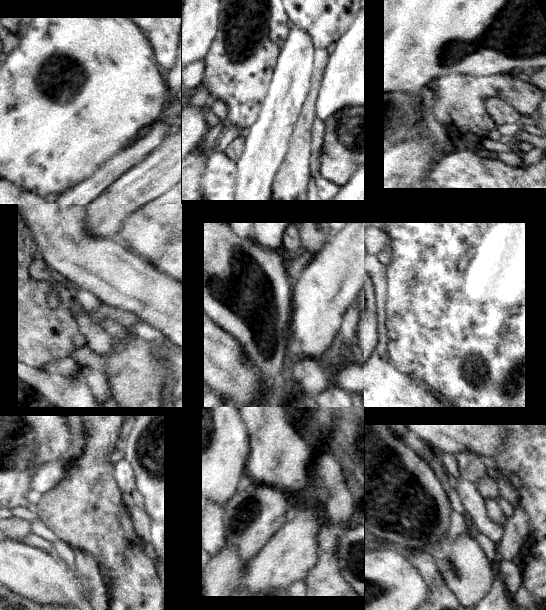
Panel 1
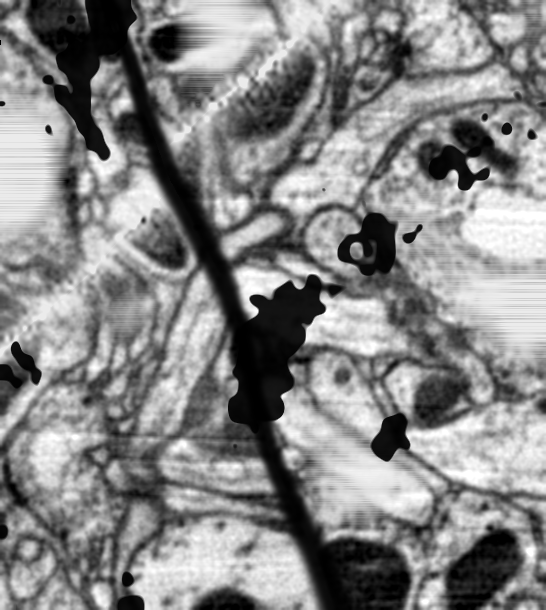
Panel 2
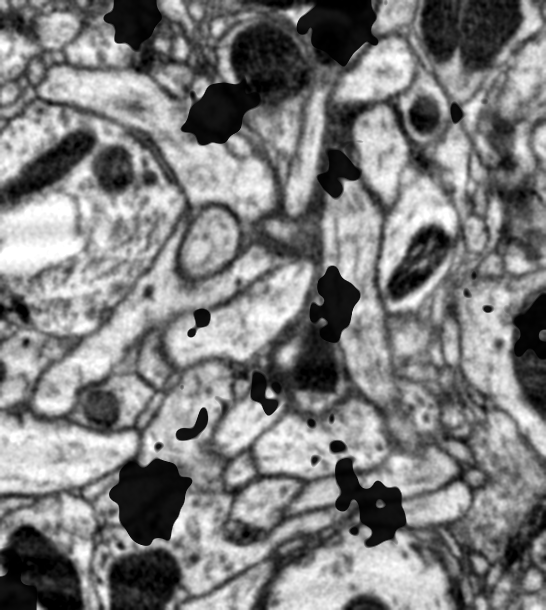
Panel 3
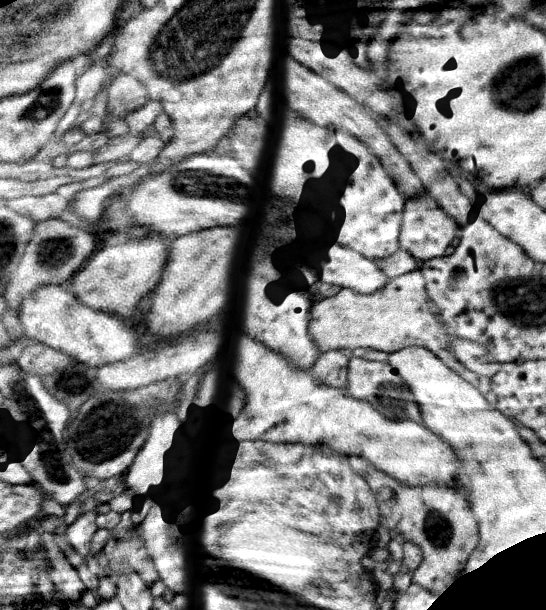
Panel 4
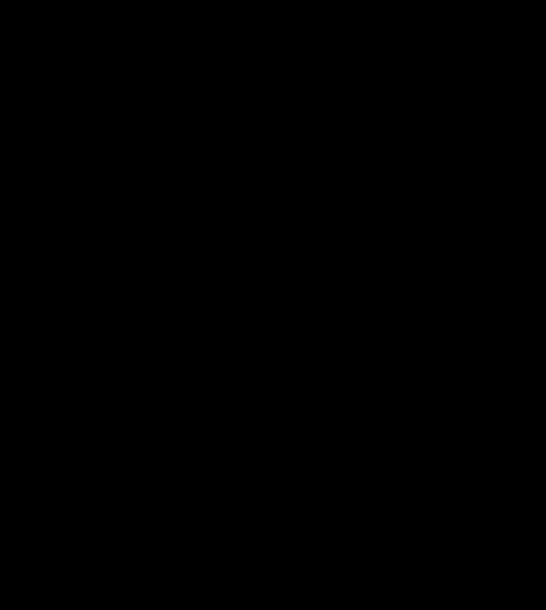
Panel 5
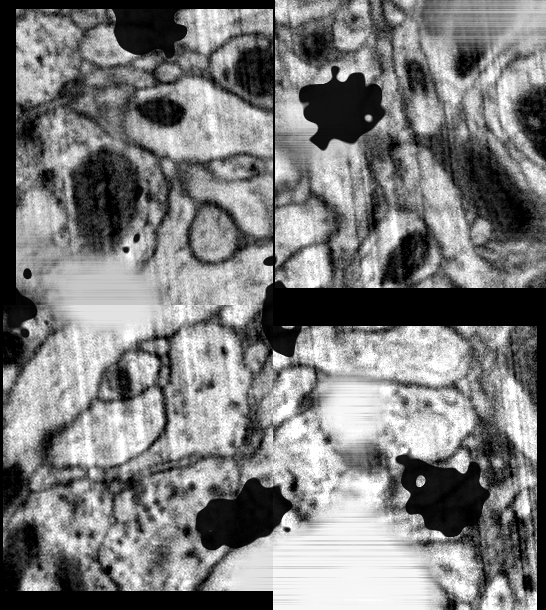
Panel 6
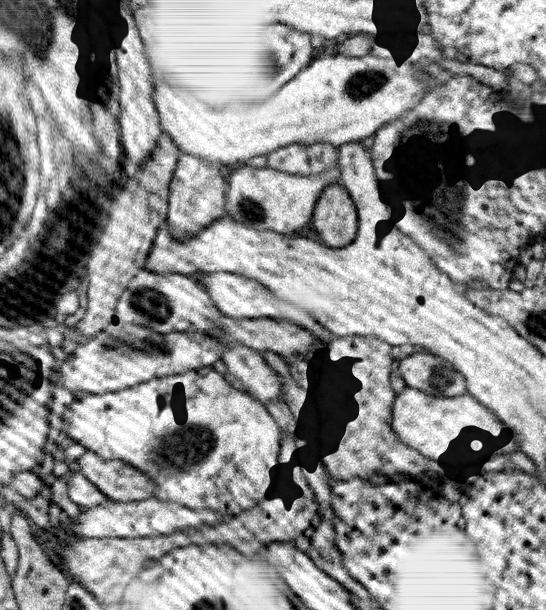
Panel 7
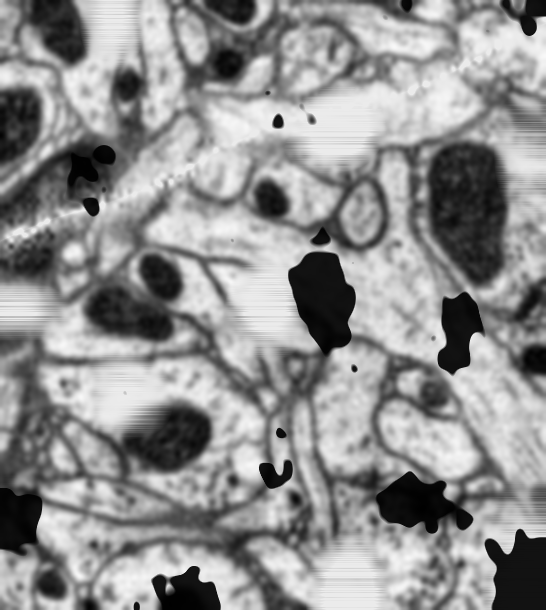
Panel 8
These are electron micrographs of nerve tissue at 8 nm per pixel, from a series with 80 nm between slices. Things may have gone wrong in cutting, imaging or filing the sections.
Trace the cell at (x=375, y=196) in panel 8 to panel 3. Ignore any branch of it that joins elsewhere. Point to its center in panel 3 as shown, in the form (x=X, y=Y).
(x=213, y=240)

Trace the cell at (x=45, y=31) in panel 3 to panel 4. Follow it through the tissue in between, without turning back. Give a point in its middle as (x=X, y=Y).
(x=136, y=598)

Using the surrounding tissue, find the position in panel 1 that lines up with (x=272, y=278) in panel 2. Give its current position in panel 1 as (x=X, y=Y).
(x=326, y=332)

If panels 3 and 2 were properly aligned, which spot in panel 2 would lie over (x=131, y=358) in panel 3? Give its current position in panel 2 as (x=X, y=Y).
(x=409, y=346)

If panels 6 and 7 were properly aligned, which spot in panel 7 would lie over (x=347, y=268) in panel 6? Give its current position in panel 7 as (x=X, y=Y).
(x=202, y=298)

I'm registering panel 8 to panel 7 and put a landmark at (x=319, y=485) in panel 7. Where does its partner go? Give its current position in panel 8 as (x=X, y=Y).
(x=313, y=478)

